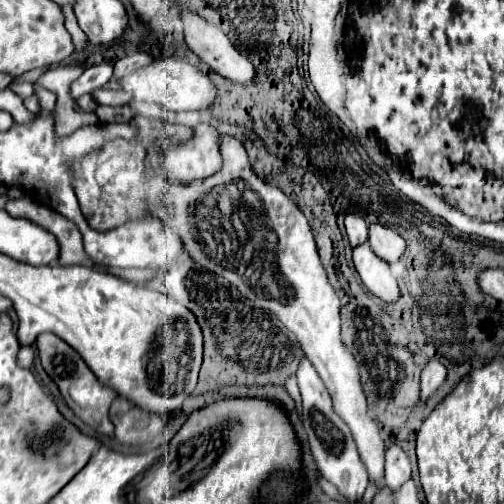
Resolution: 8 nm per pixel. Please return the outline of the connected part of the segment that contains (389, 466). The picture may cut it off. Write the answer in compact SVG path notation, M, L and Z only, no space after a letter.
M390 445L386 449L386 475L384 481L390 489L400 489L404 481L410 477L410 461L406 453L398 445Z

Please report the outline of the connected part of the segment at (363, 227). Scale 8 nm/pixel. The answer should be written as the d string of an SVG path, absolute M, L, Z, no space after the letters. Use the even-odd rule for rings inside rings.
M356 211L344 215L344 225L346 225L348 241L352 247L356 247L368 239L368 223Z

